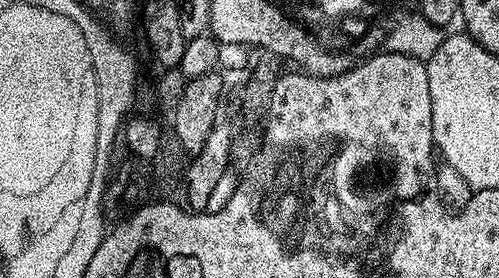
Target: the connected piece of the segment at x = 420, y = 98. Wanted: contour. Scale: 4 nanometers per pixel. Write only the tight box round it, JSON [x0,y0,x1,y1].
[266,50,434,198]

